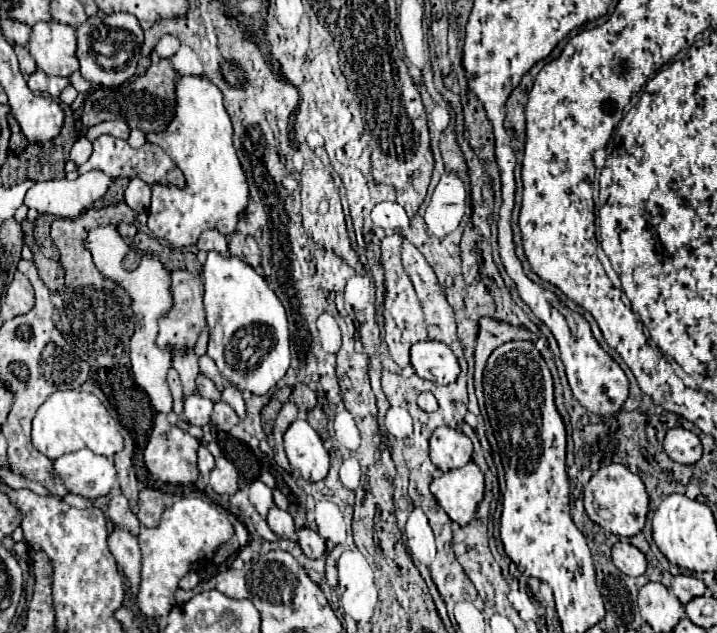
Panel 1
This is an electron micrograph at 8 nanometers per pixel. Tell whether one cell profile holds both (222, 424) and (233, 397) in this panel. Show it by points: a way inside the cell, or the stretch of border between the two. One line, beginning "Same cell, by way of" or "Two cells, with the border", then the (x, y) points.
Two cells, with the border (221, 401), (226, 402), (227, 405), (230, 405), (231, 409), (234, 410), (234, 412), (238, 415), (239, 419)

